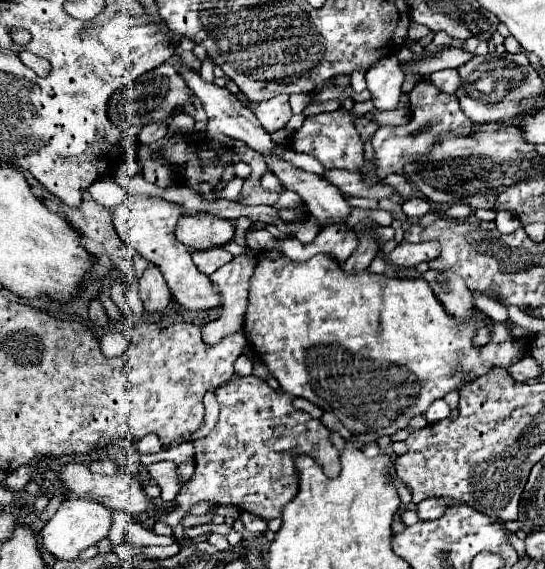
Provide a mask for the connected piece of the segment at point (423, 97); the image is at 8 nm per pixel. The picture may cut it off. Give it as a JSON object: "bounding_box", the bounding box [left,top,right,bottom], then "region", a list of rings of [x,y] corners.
{"bounding_box":[360,82,474,186],"region":[[[420,82],[416,88],[410,92],[410,110],[412,110],[412,120],[404,126],[380,126],[378,132],[372,138],[372,148],[374,148],[374,160],[364,160],[364,166],[360,174],[364,176],[364,182],[368,186],[376,186],[382,182],[388,174],[402,174],[402,168],[406,162],[428,154],[432,148],[432,142],[442,136],[442,134],[462,134],[470,132],[474,128],[472,120],[464,116],[460,110],[458,98],[450,96],[430,82]]]}

